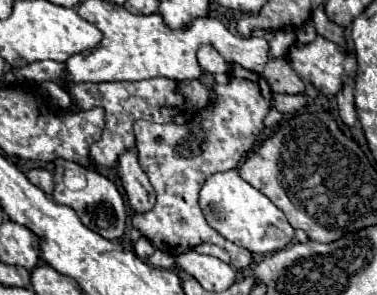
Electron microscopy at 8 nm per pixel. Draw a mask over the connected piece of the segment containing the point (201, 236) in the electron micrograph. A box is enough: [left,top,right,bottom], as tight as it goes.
[133,64,271,268]

